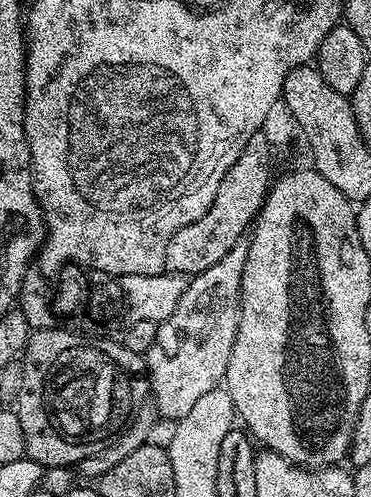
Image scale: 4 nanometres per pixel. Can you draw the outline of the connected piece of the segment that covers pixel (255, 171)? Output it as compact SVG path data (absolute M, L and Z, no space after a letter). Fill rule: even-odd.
M262 130L248 137L248 145L236 157L236 161L224 173L224 181L220 181L220 189L216 189L213 205L200 217L200 221L192 221L192 225L184 225L168 241L166 250L166 271L175 275L193 277L204 269L212 269L220 257L225 257L228 249L236 245L251 230L258 217L258 210L264 205L266 194L272 186L270 175L271 145Z

